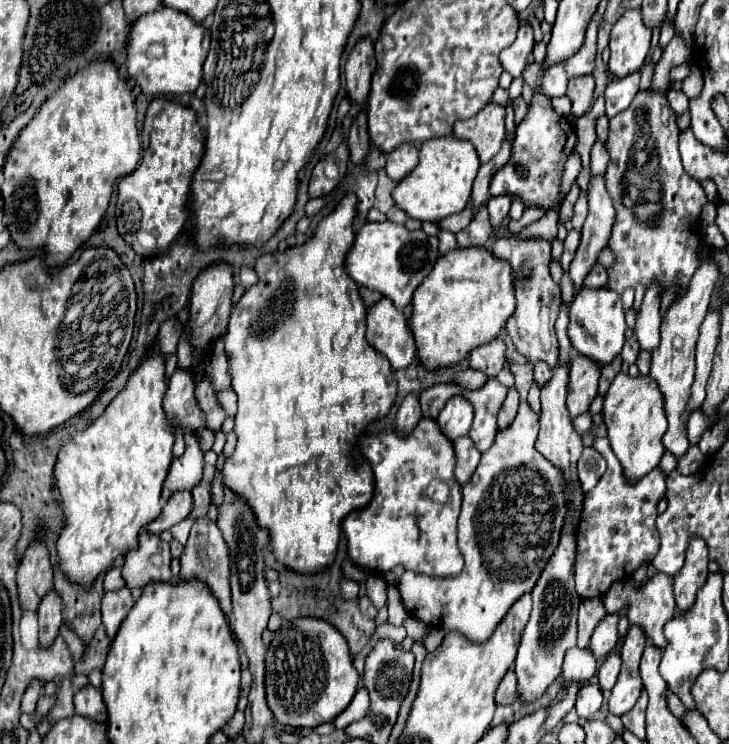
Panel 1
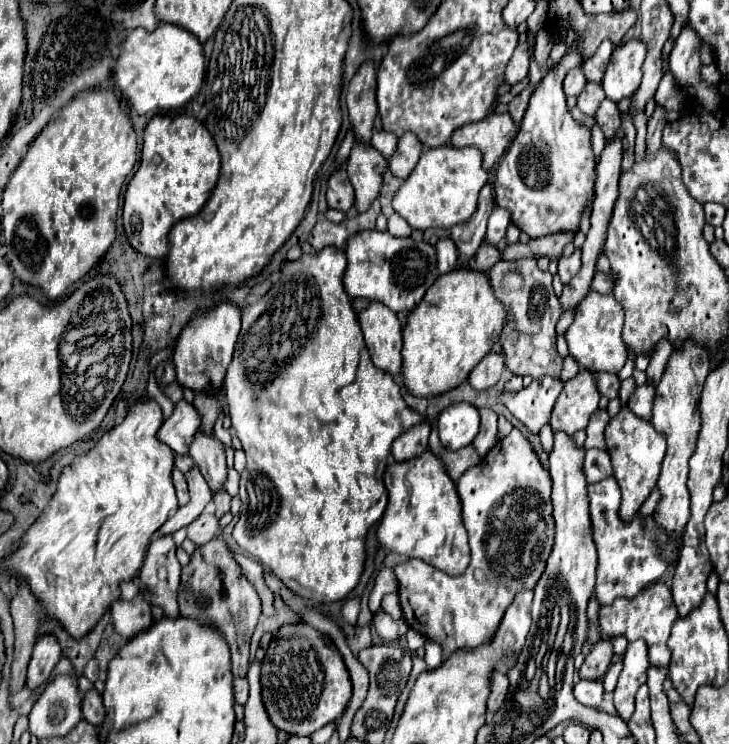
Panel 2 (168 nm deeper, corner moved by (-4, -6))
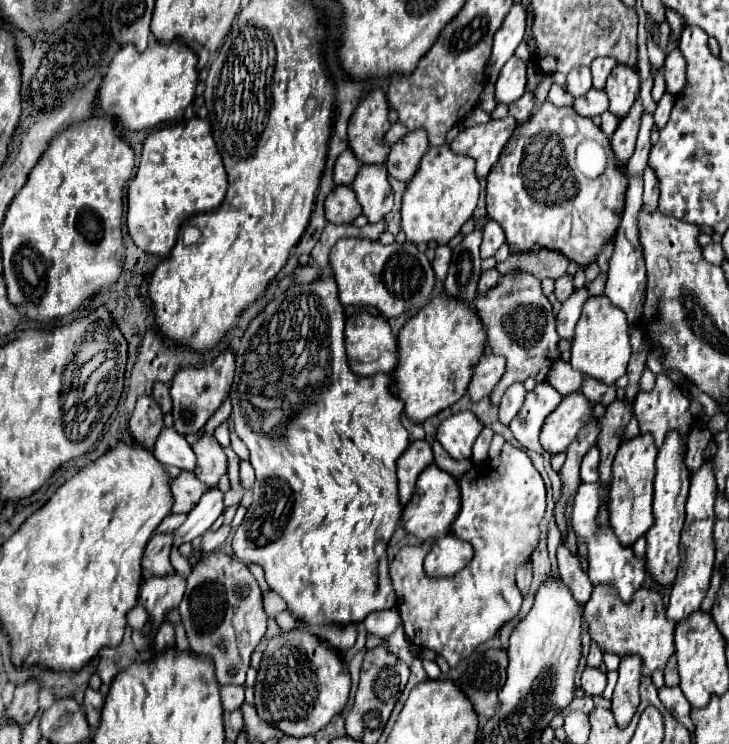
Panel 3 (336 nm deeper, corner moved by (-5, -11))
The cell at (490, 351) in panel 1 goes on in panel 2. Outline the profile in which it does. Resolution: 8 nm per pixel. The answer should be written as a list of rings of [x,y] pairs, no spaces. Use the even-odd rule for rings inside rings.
[[[489,352],[469,374],[469,384],[475,390],[485,390],[491,388],[499,382],[499,376],[503,372],[505,364],[503,364],[503,354],[493,354]]]

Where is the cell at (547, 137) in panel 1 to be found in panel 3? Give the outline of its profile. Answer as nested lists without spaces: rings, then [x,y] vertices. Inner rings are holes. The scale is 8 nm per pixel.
[[[544,101],[526,123],[516,127],[514,139],[506,143],[486,181],[488,217],[502,225],[512,253],[526,253],[538,243],[586,267],[598,257],[620,225],[628,177],[614,165],[610,139],[606,139],[592,119],[580,117],[574,107],[556,107]],[[568,119],[574,121],[572,131],[564,129],[564,121]],[[586,139],[604,143],[608,149],[608,167],[596,179],[582,175],[574,167],[576,147]]]

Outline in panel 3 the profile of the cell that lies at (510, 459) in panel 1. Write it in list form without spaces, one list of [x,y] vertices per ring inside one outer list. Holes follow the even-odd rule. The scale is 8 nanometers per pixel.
[[[504,443],[498,457],[474,465],[458,481],[458,485],[462,493],[462,505],[452,525],[452,533],[472,543],[474,559],[456,575],[442,579],[432,579],[422,569],[424,555],[430,549],[428,543],[416,547],[402,547],[394,557],[394,561],[390,563],[390,579],[398,595],[398,613],[402,617],[402,625],[408,641],[420,649],[424,647],[432,649],[436,655],[444,657],[450,667],[456,667],[478,645],[492,639],[506,621],[518,615],[522,605],[522,595],[516,587],[516,571],[526,563],[530,563],[530,557],[540,541],[540,521],[544,519],[544,511],[546,511],[546,487],[540,473],[534,469],[528,455],[510,443]]]

